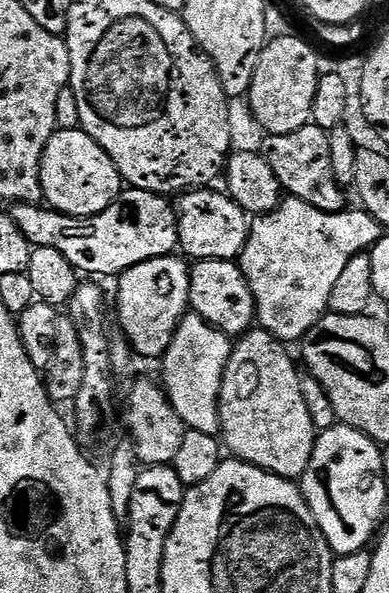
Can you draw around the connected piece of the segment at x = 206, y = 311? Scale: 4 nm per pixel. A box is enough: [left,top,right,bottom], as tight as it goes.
[189,259,255,337]

